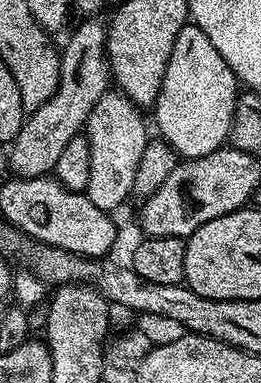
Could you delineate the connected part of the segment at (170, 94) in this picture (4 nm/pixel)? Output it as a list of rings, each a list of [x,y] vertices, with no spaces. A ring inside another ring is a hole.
[[[185,25],[174,37],[174,49],[170,49],[162,89],[154,104],[159,138],[170,144],[181,160],[214,153],[228,143],[237,94],[237,77],[222,61],[222,53],[210,45],[210,37],[198,26]]]

